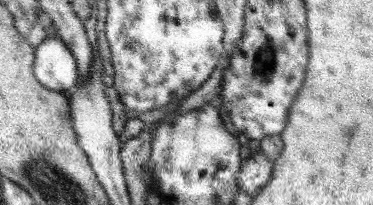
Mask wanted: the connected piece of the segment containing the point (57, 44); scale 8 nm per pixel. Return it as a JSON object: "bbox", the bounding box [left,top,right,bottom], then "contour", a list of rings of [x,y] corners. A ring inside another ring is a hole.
{"bbox":[36,38,80,92],"contour":[[[48,38],[36,48],[36,78],[57,92],[70,92],[80,79],[72,51],[60,38]]]}

